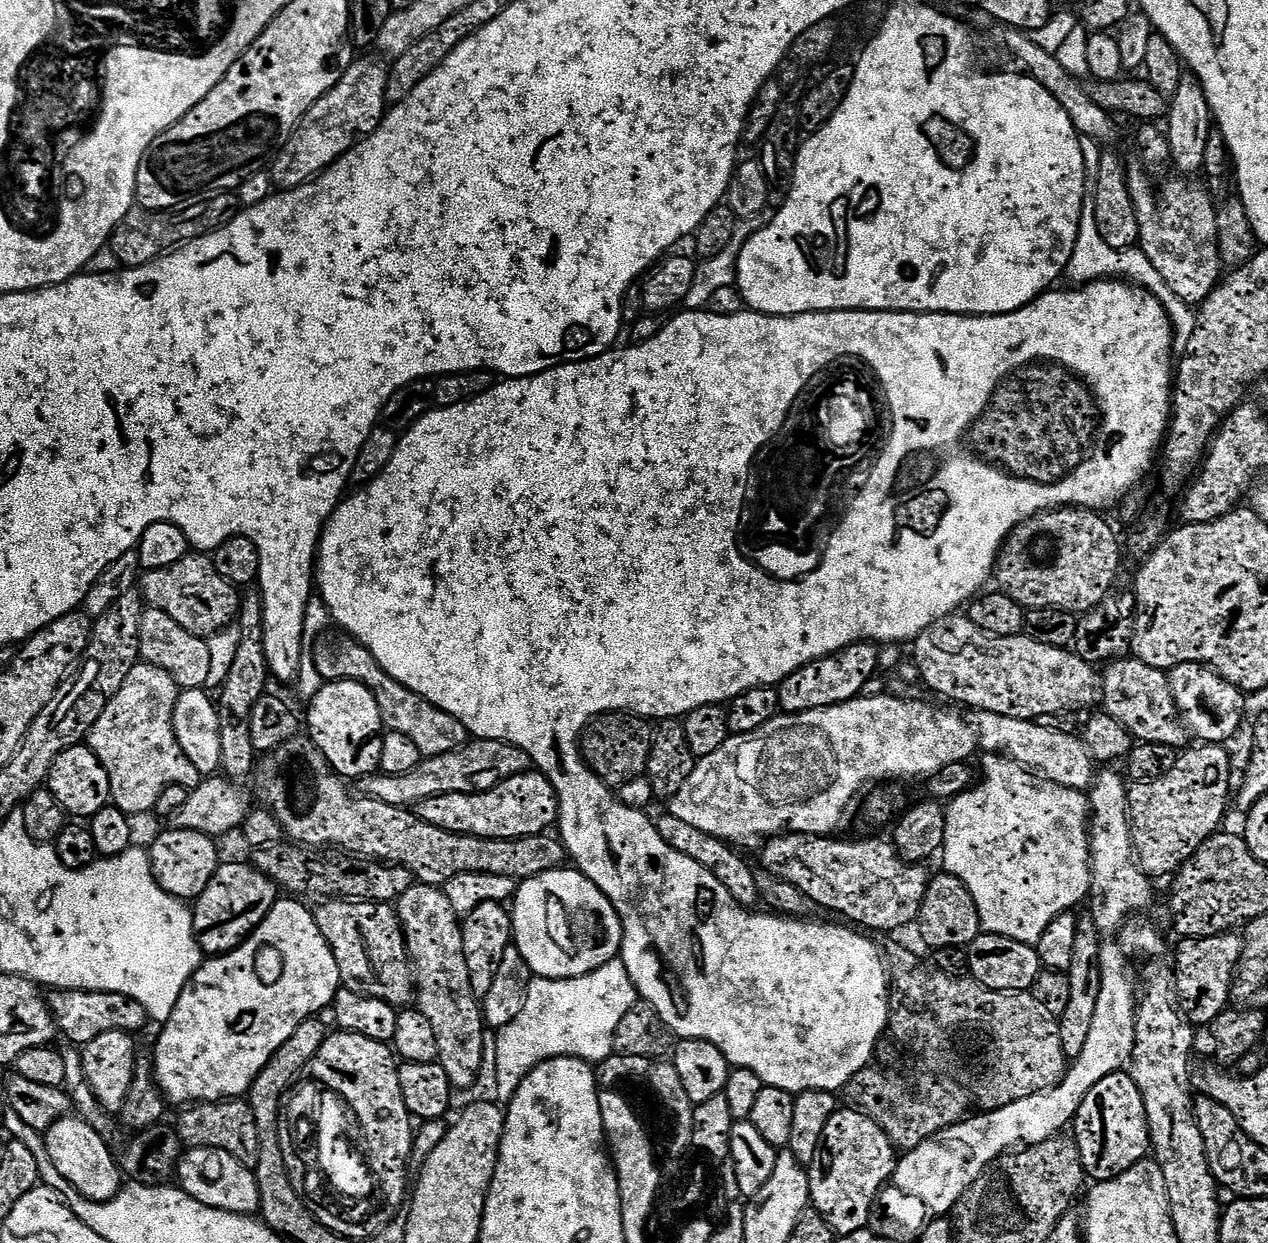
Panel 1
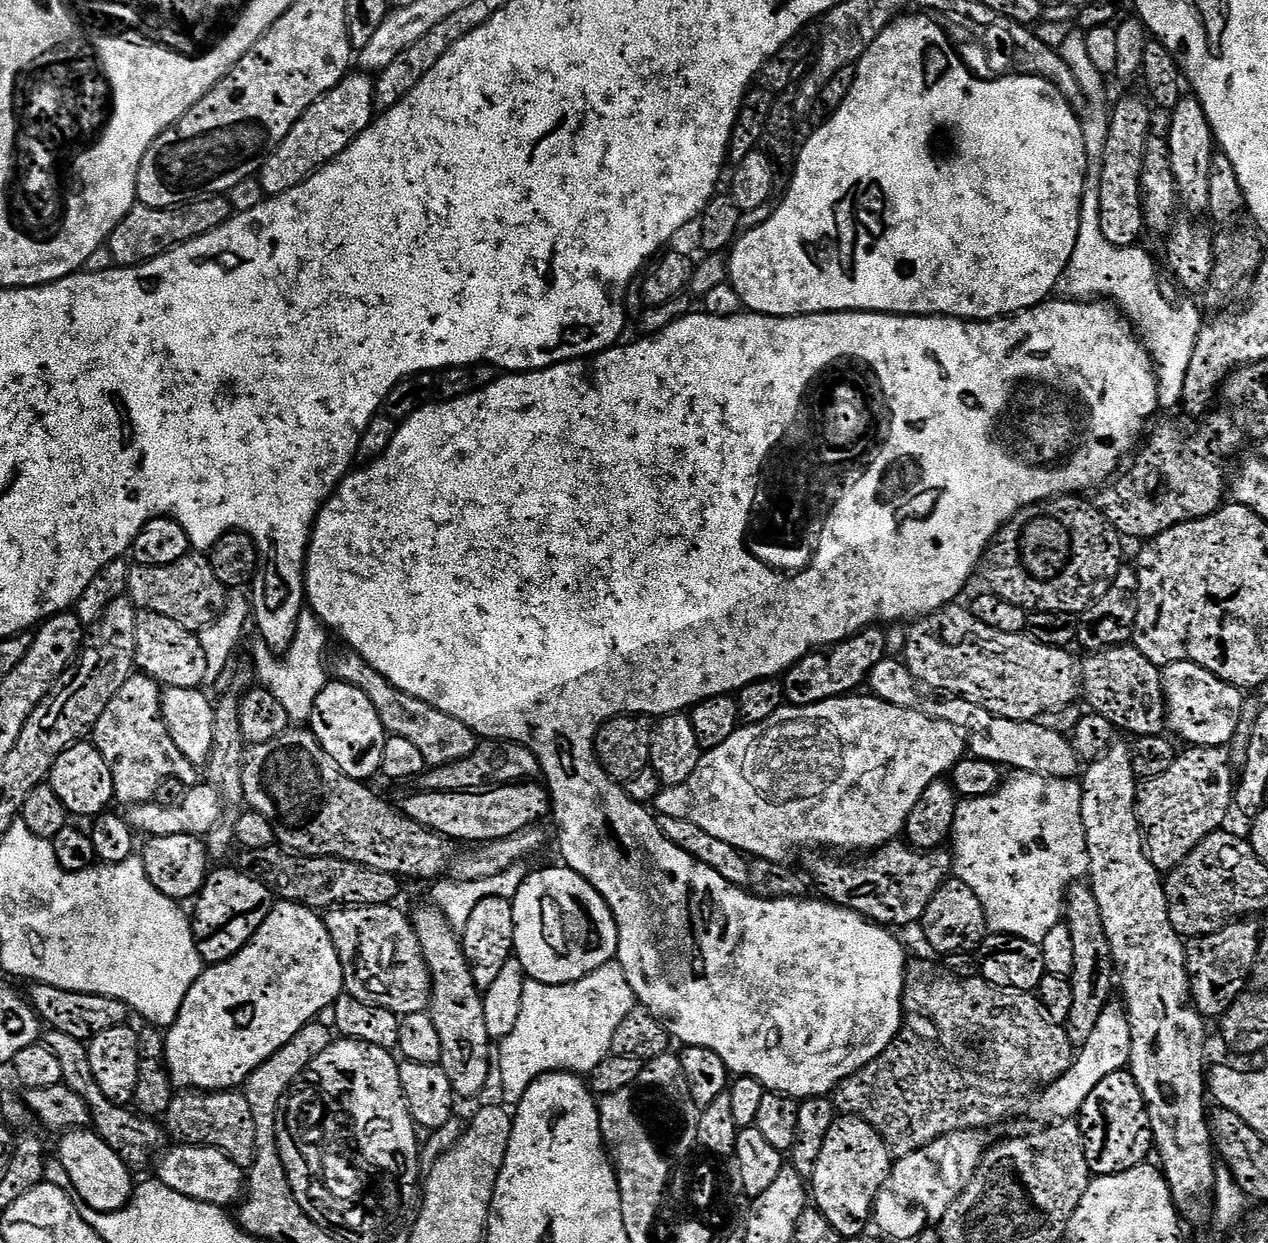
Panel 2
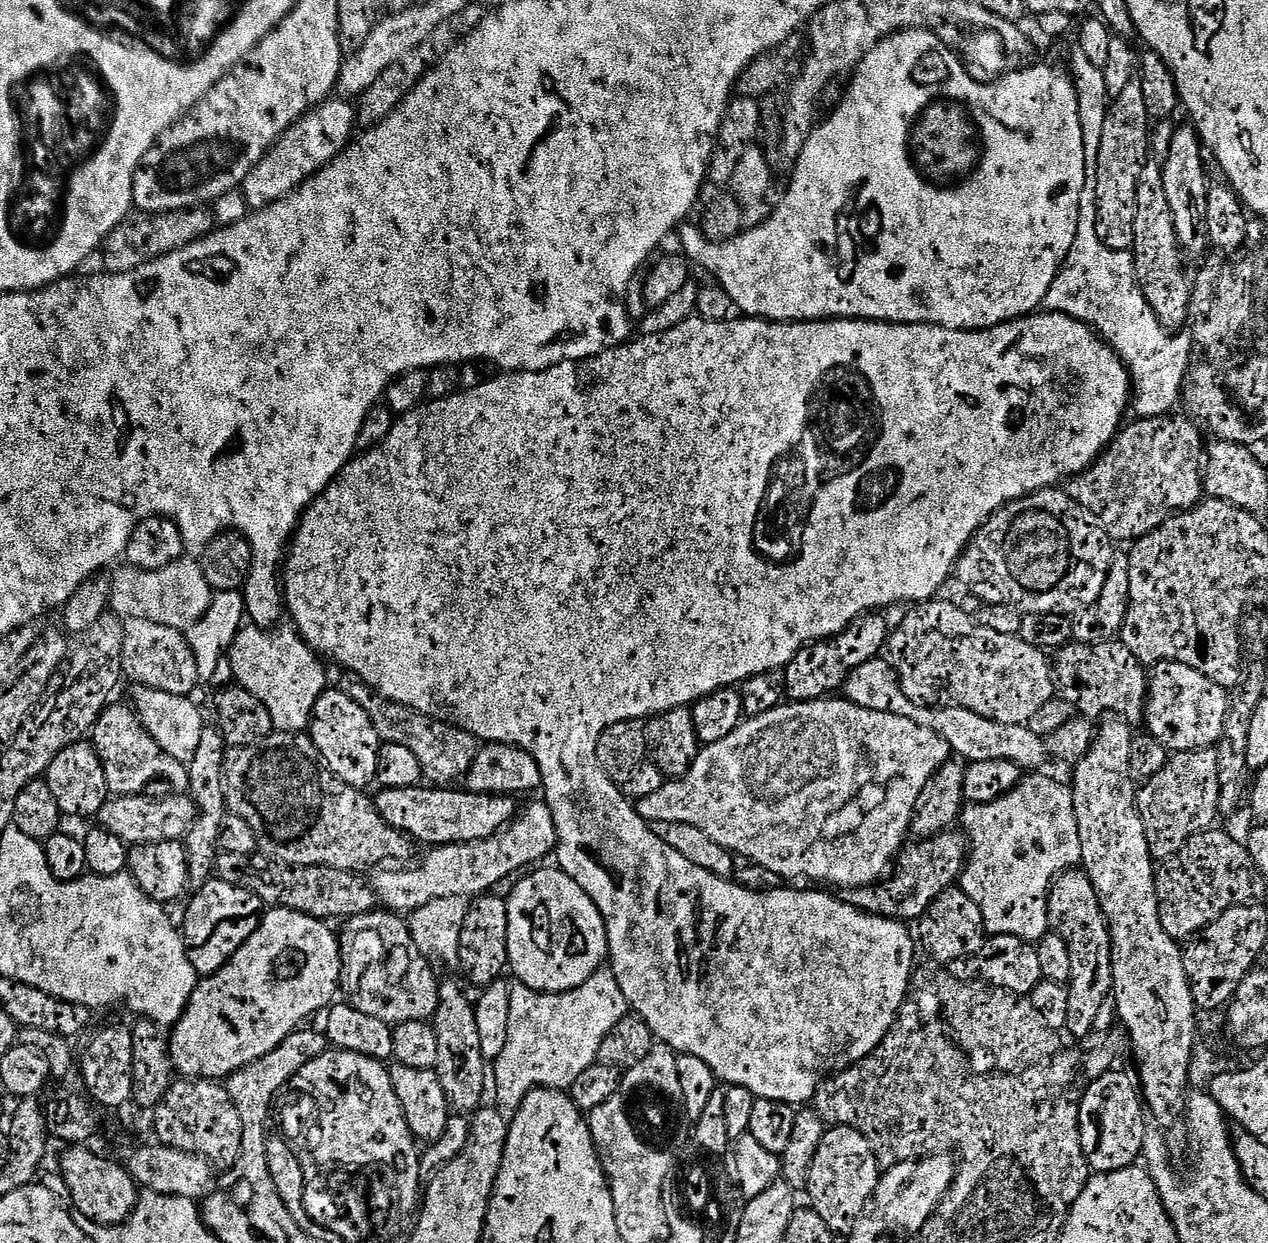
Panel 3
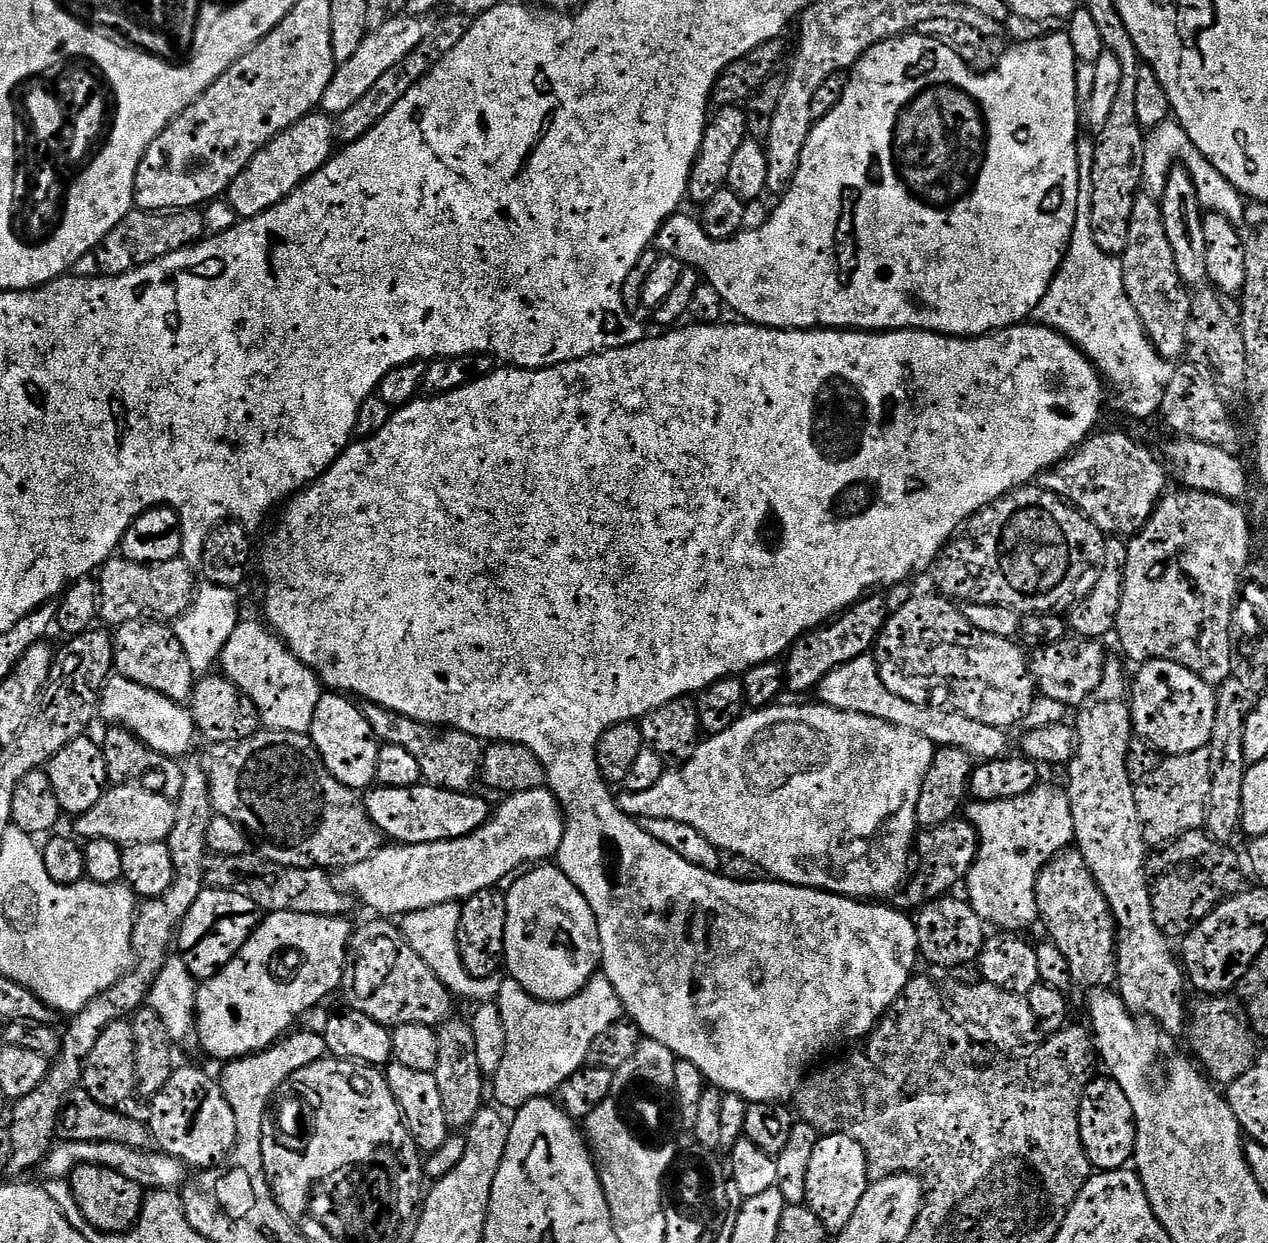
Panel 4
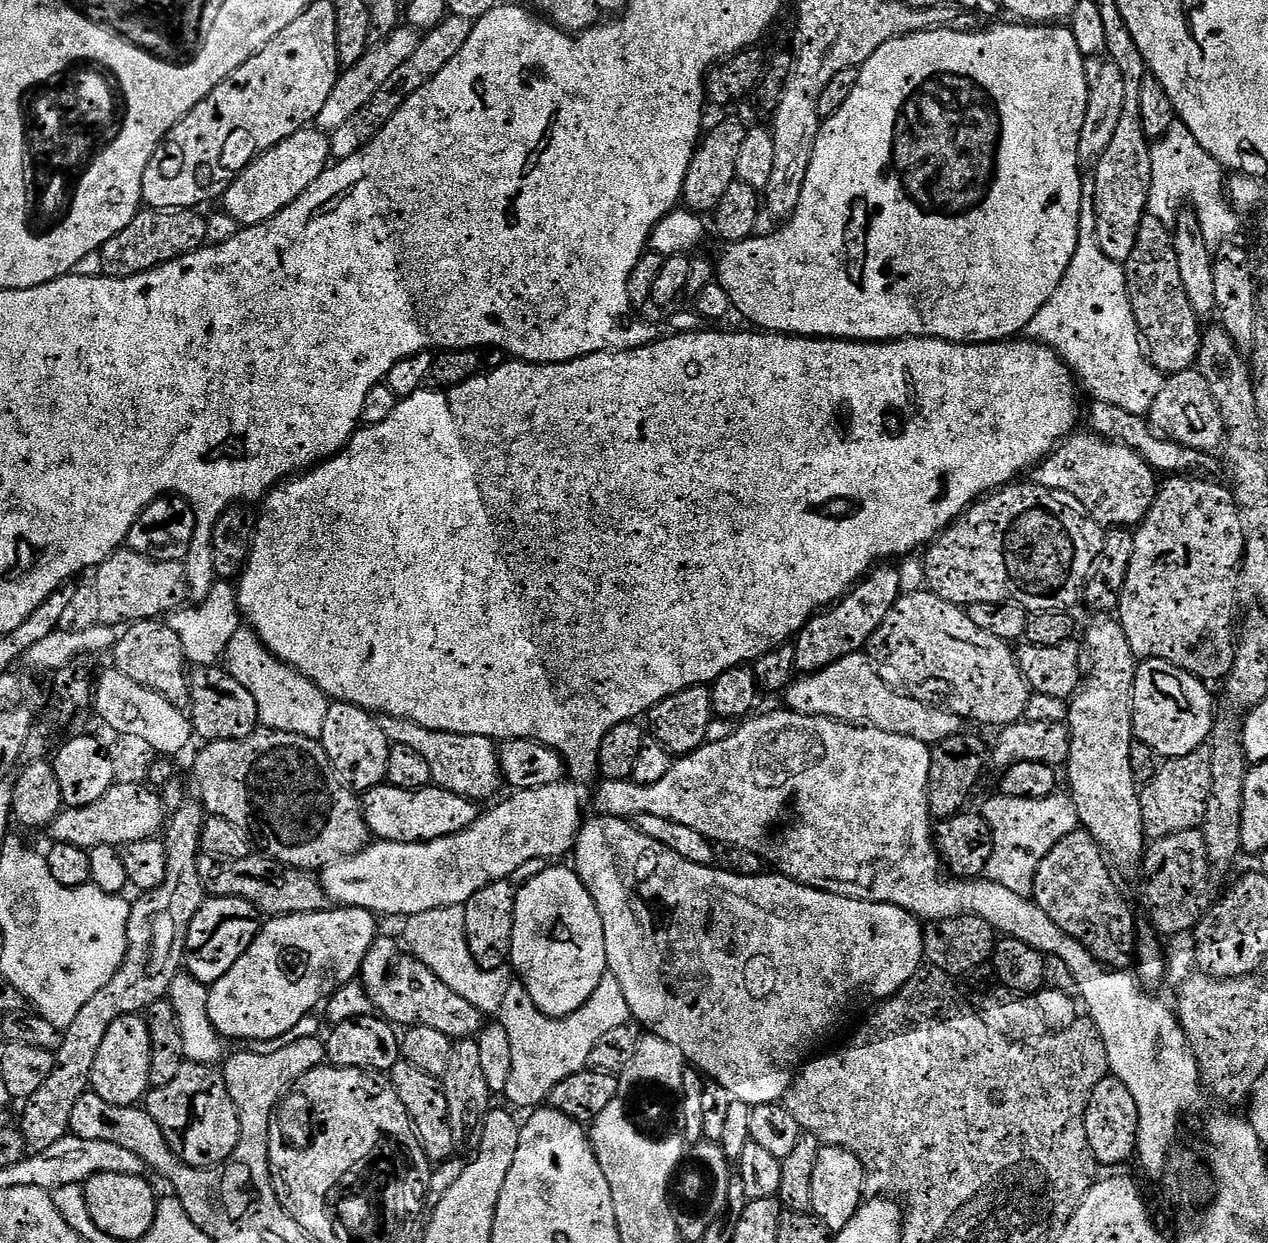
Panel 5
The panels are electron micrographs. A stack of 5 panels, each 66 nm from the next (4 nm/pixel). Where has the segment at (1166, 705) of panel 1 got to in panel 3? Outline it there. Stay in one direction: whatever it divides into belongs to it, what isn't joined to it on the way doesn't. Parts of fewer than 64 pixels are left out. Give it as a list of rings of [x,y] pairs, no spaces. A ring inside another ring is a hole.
[[[1121,639],[1098,644],[1073,642],[1057,649],[1054,654],[1054,672],[1059,695],[1061,692],[1083,717],[1098,720],[1098,717],[1112,712],[1132,724],[1143,723],[1150,676],[1147,667]]]

